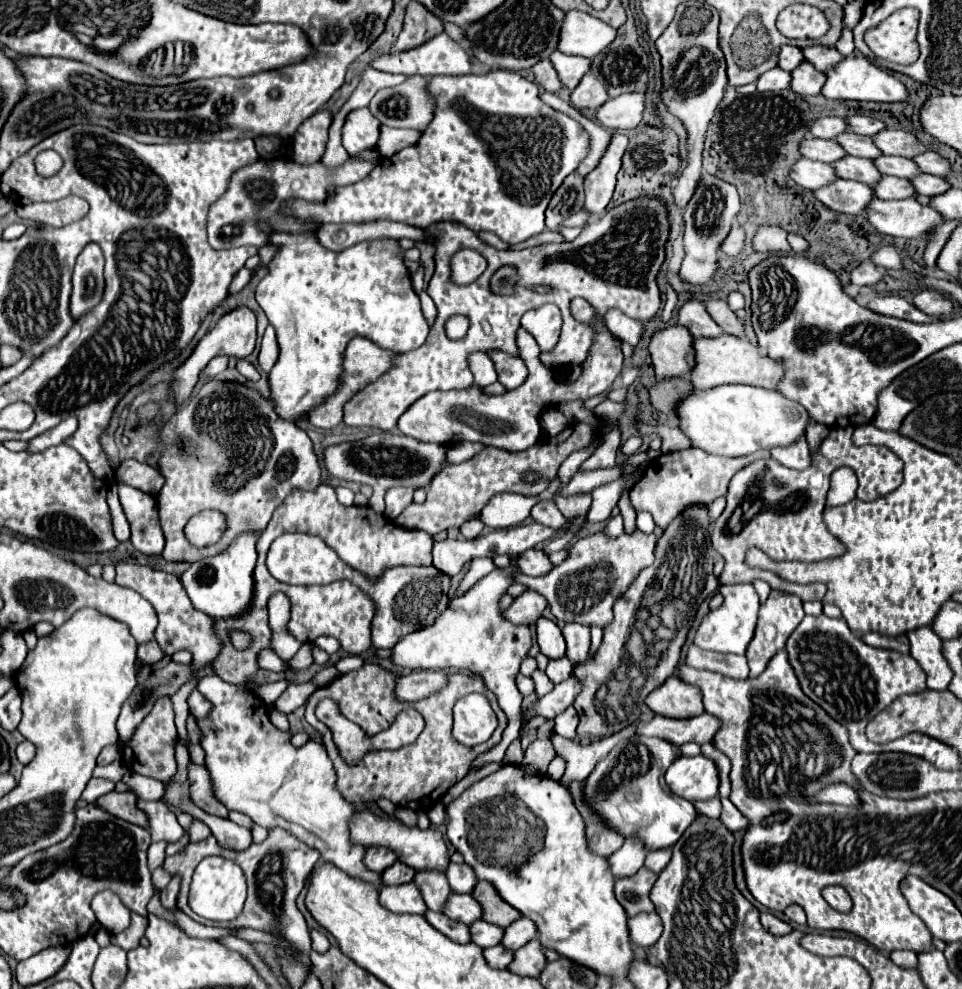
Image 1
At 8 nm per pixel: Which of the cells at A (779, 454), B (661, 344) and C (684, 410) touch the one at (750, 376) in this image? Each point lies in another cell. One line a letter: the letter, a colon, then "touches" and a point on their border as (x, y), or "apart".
A: apart
B: touches (694, 356)
C: touches (736, 384)

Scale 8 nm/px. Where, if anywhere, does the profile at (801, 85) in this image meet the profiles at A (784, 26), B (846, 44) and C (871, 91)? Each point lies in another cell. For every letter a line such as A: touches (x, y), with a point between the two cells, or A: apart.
A: apart
B: apart
C: touches (824, 83)

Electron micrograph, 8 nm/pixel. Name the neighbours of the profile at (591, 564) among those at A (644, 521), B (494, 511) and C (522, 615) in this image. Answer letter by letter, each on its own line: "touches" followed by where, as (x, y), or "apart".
A: touches (644, 532)
B: apart
C: touches (540, 594)

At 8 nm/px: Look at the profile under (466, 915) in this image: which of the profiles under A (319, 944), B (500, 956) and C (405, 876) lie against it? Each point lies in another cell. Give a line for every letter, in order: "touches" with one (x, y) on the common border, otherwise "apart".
A: apart
B: apart
C: apart

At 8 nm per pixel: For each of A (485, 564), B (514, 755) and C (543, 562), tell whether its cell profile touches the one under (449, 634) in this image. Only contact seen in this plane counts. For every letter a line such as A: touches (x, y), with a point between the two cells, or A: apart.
A: touches (475, 583)
B: touches (507, 747)
C: touches (516, 563)

